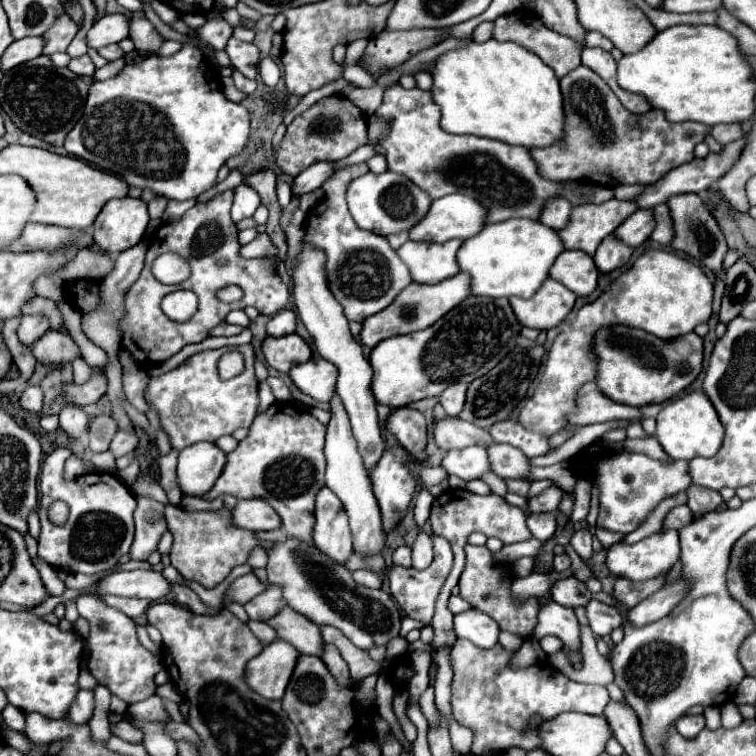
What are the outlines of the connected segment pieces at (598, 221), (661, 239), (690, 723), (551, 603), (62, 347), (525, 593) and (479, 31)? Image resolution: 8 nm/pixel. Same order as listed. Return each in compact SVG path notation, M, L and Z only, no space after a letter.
M615 198L603 204L575 206L569 224L559 230L559 236L567 250L583 250L593 256L601 240L615 232L635 210L637 206L633 202L621 204L621 200Z
M661 204L661 206L655 206L653 212L655 212L657 226L655 226L651 238L661 246L669 246L673 242L673 220L669 218L669 208L665 204Z
M687 714L687 716L677 720L677 732L685 738L695 738L703 728L705 728L705 716L703 714L697 714L697 716Z
M541 598L539 600L539 612L537 612L537 626L529 640L537 642L543 636L553 634L561 638L563 646L569 650L579 650L579 622L573 614L573 608L557 604L553 598Z
M47 332L41 340L35 342L31 352L41 364L66 363L81 358L79 346L71 340L70 336L59 332Z
M567 570L567 572L561 572L561 574L551 572L549 576L543 574L543 572L531 572L529 576L513 582L511 594L517 596L517 598L541 598L549 592L549 582L555 582L555 580L567 578L567 576L573 576L573 570Z
M483 22L473 32L472 38L476 42L485 42L492 37L493 22Z

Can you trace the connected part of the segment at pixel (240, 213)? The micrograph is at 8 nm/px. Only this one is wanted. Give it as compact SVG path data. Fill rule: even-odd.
M241 184L235 188L235 200L233 200L233 208L231 208L231 220L237 224L245 218L251 218L255 214L255 210L259 208L259 194L247 186Z

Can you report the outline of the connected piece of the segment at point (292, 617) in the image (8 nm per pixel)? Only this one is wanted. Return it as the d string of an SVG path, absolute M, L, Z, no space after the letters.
M285 606L277 612L277 616L269 618L267 624L275 628L277 638L287 640L293 644L301 654L315 654L321 656L323 650L323 638L317 624L313 624L303 614L297 614L293 608Z

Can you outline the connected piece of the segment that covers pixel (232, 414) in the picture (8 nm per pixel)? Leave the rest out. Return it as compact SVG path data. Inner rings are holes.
M225 346L217 350L203 350L187 358L175 370L151 378L145 392L145 400L159 410L163 430L171 438L171 446L183 450L195 442L215 442L219 436L233 434L237 428L249 428L257 408L257 378L253 370L253 346ZM237 350L245 358L245 370L229 380L221 380L217 372L217 362L225 352Z

